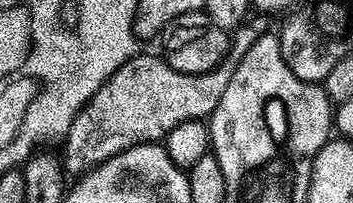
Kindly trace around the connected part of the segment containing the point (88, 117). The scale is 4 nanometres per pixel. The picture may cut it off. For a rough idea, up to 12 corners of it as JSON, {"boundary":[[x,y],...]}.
{"boundary":[[233,31],[212,71],[137,54],[104,82],[64,138],[65,169],[209,117],[259,35]]}

